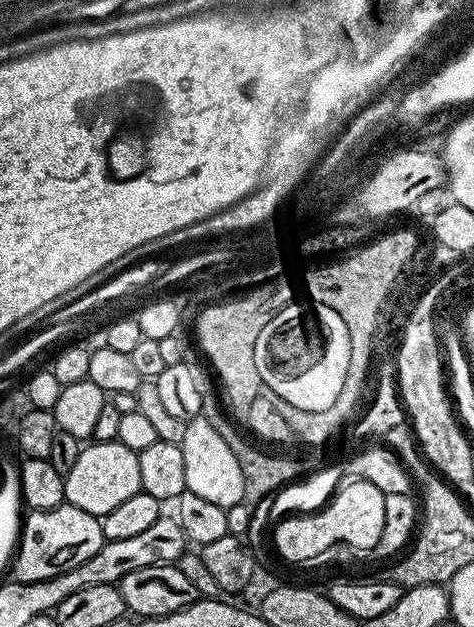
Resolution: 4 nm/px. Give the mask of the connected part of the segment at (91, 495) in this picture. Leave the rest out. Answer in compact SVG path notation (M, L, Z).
M93 441L82 448L75 467L64 478L65 501L100 519L131 495L142 492L141 458L131 447L123 447L121 441Z

